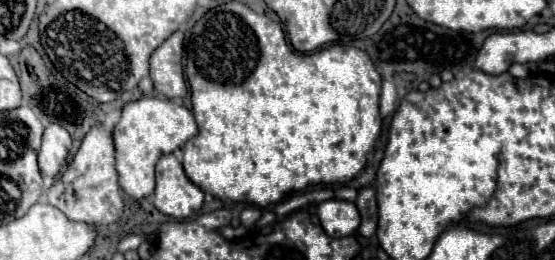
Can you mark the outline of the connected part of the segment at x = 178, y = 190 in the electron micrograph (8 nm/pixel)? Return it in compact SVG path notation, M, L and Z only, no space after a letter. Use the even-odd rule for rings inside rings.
M162 156L156 164L154 206L168 216L190 218L200 212L202 204L204 192L188 180L176 156Z

